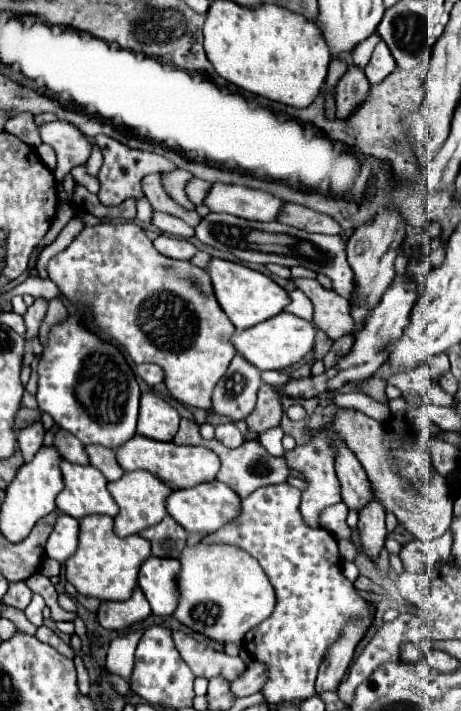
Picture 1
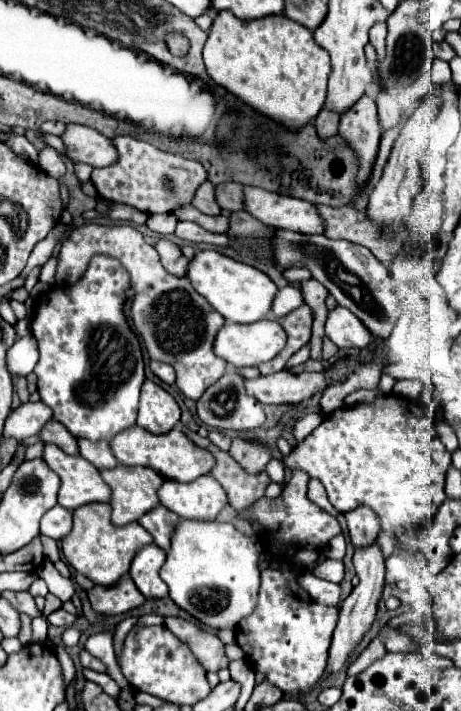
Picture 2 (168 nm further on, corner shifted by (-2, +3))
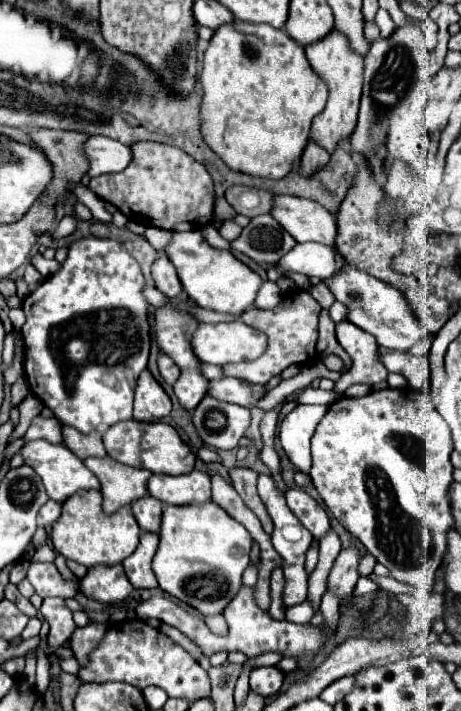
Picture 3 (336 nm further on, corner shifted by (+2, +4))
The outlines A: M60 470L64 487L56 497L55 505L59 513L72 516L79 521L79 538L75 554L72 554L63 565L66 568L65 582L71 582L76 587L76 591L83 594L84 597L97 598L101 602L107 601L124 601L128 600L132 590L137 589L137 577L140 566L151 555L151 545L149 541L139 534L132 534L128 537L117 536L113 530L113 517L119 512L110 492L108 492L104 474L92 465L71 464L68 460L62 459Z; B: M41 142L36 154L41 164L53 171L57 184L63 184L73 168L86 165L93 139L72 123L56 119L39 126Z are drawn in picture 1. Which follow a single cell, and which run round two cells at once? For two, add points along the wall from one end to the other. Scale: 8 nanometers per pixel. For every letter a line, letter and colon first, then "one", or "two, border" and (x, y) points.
A: two, border (112, 517), (110, 515), (94, 513), (81, 517), (78, 520)
B: two, border (42, 143), (47, 143), (55, 151), (56, 166), (53, 171)

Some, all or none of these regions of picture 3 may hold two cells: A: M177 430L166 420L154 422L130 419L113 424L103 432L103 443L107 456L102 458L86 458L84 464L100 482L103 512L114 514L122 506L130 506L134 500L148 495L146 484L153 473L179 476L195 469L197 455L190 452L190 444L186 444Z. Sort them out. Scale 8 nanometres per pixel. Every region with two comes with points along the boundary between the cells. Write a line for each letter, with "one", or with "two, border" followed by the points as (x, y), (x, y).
A: two, border (107, 455), (121, 463), (135, 467), (145, 467), (153, 472)

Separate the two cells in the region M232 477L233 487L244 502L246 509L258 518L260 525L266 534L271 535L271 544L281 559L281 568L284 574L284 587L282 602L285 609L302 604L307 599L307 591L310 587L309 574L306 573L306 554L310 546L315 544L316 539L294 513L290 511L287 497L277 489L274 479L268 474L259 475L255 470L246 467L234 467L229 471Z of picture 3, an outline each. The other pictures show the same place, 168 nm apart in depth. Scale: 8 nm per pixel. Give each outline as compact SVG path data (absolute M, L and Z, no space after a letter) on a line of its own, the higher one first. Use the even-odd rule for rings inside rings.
M234 467L229 473L232 477L233 487L238 492L239 498L244 502L246 509L250 509L251 513L255 514L264 532L271 535L273 522L257 492L259 474L246 467Z
M268 474L259 475L257 479L257 492L266 508L267 514L273 522L273 531L271 532L271 544L281 559L281 568L284 574L284 587L282 592L282 602L285 609L302 604L307 599L307 591L310 587L309 574L306 573L305 561L306 554L310 546L315 544L316 539L294 513L290 511L287 503L287 497L277 489L274 479Z

